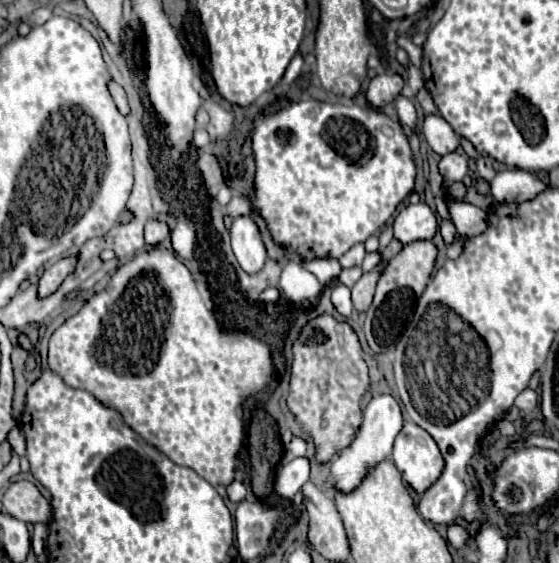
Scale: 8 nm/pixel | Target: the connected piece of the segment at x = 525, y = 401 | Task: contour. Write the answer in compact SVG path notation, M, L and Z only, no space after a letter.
M525 388L517 398L515 398L515 406L519 410L533 410L537 406L537 392L533 388Z

